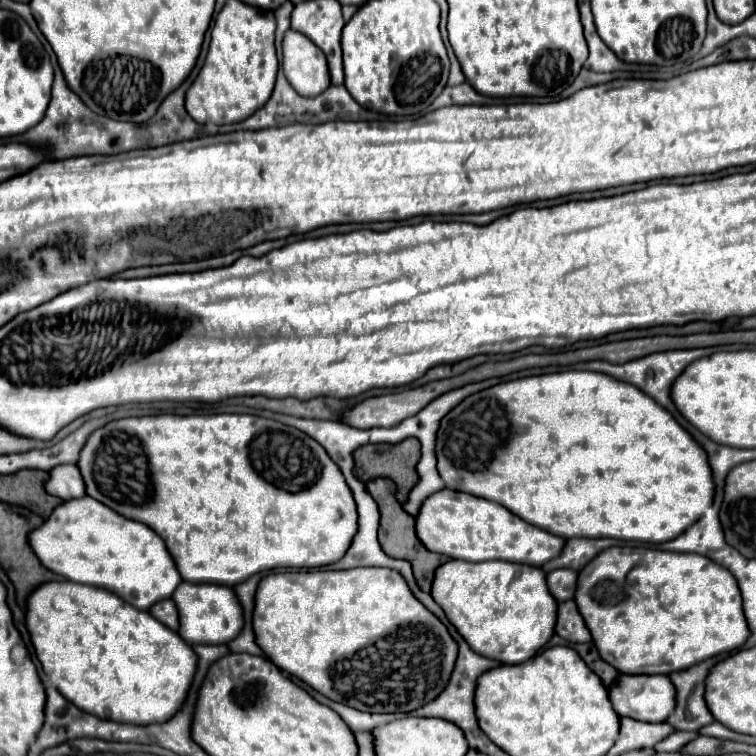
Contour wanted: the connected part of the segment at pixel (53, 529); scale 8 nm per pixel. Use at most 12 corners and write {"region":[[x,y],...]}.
{"region":[[90,496],[28,542],[48,570],[138,610],[182,582],[152,528]]}

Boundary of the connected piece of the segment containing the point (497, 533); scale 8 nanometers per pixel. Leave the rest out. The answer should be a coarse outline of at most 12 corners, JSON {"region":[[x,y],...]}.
{"region":[[448,488],[424,500],[416,536],[468,562],[542,566],[564,538]]}

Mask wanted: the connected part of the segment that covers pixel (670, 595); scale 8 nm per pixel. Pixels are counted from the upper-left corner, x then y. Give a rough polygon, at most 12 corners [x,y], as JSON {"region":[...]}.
{"region":[[612,546],[576,606],[622,674],[670,674],[750,636],[726,568]]}

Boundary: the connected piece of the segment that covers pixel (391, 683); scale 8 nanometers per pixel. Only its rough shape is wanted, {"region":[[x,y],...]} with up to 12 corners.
{"region":[[390,568],[268,574],[266,658],[412,712],[458,646]]}

